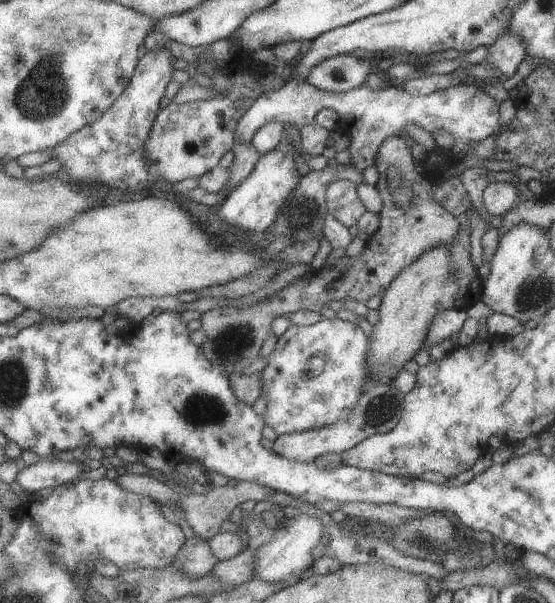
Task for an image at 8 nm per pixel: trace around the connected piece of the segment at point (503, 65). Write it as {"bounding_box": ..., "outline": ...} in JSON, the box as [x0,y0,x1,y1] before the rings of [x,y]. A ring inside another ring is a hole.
{"bounding_box":[484,32,527,79],"outline":[[[502,32],[488,48],[484,62],[490,63],[498,71],[499,79],[514,75],[518,64],[527,54],[525,42],[512,32]]]}

